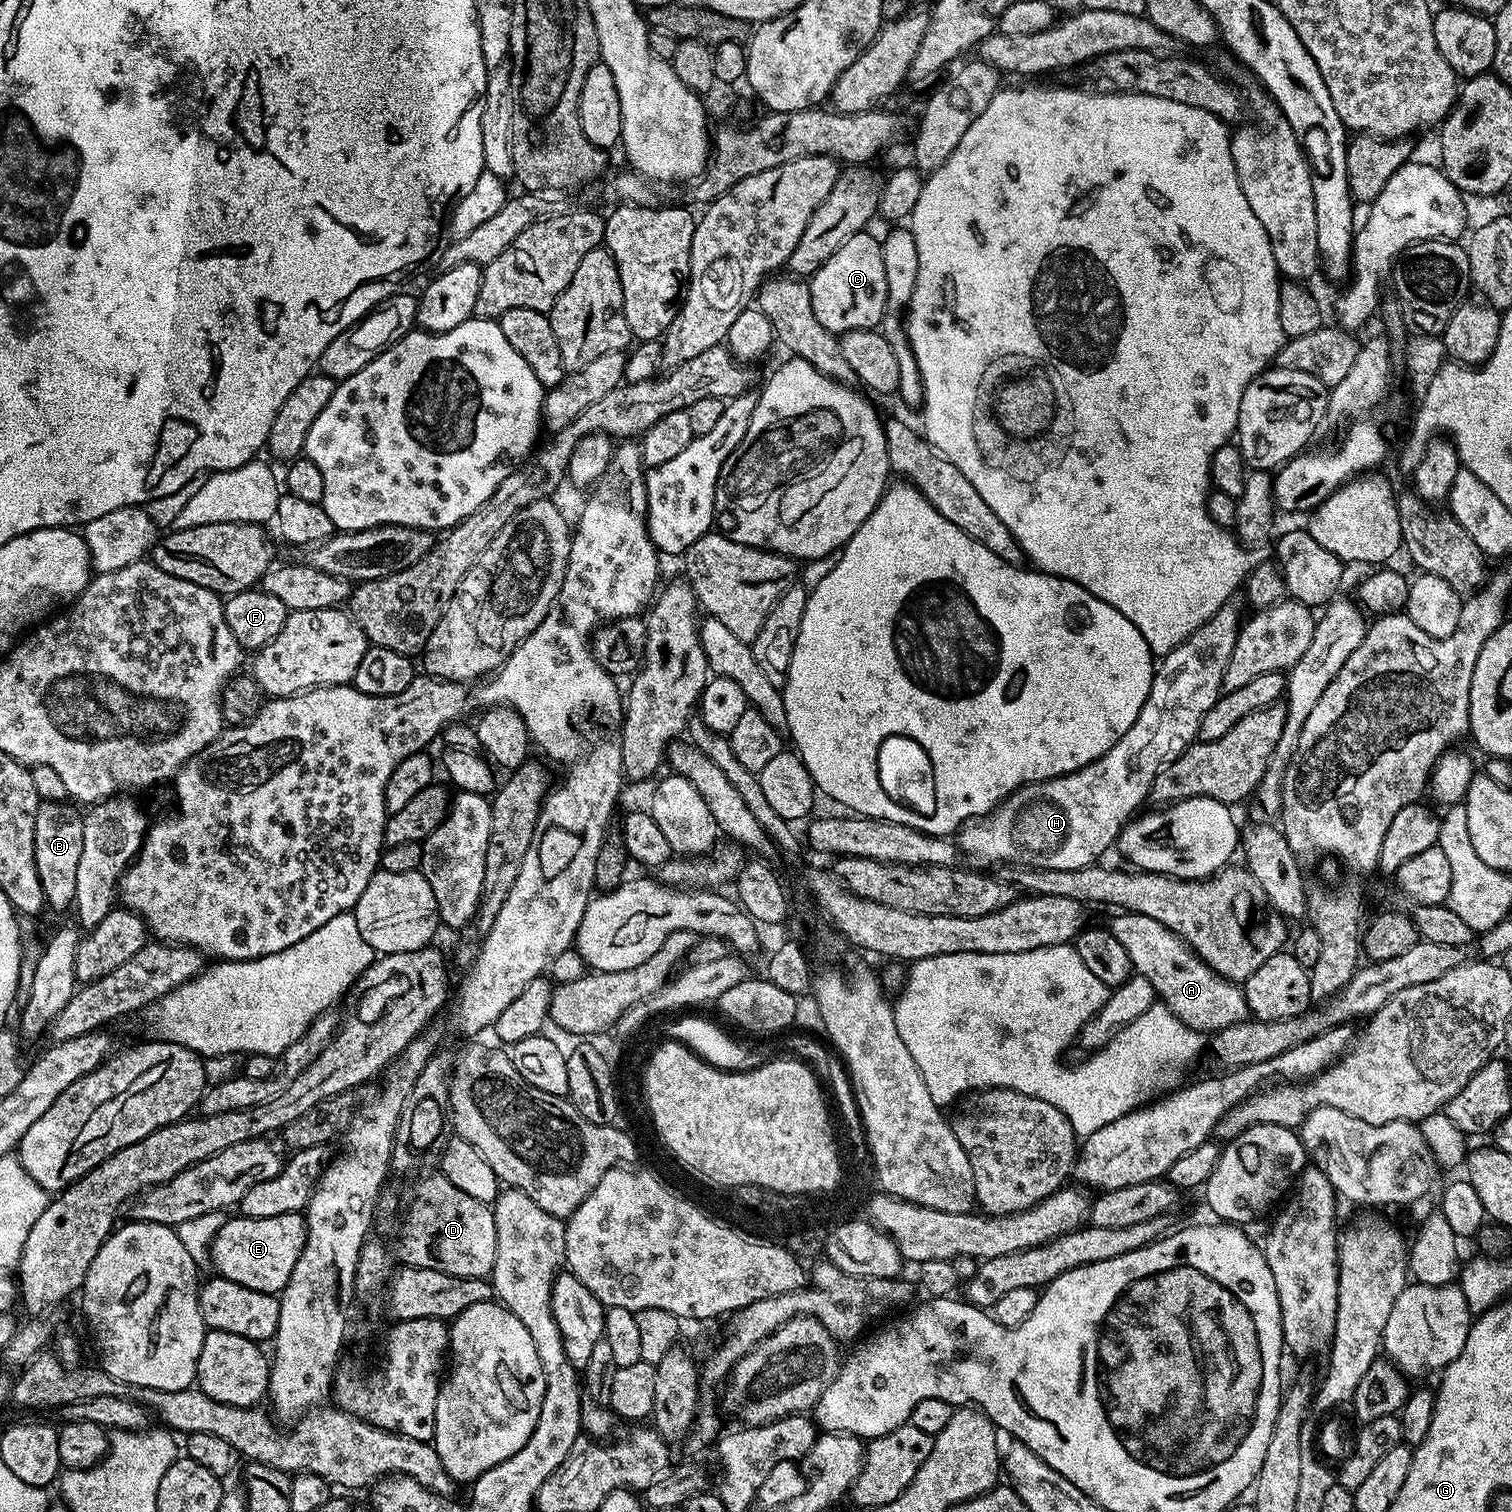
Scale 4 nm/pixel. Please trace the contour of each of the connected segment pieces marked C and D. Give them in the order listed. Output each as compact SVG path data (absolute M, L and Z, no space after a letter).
M865 230L854 234L807 281L814 314L826 330L843 334L850 330L876 328L888 311L886 269L882 267L880 240Z
M432 1174L421 1175L416 1178L421 1180L406 1185L400 1196L396 1192L383 1193L382 1212L384 1208L384 1220L392 1231L390 1248L395 1259L409 1268L442 1270L451 1276L491 1277L496 1257L491 1207L470 1198L470 1194L462 1194L443 1174L428 1175Z

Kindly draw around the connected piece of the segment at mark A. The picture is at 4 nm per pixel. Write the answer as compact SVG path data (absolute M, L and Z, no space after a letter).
M1120 910L1115 915L1106 928L1118 938L1118 946L1126 950L1135 975L1149 979L1159 1003L1167 1006L1187 1028L1201 1034L1215 1034L1226 1026L1249 1019L1243 987L1210 970L1182 937L1166 930L1162 922L1146 918L1146 914Z

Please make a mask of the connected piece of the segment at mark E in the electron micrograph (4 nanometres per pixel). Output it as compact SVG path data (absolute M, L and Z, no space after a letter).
M301 1213L278 1214L278 1218L250 1218L236 1214L228 1218L213 1238L210 1251L210 1264L216 1267L219 1275L225 1276L230 1282L238 1282L242 1286L250 1286L250 1290L279 1294L284 1291L286 1282L290 1282L290 1274L294 1274L294 1262L302 1254L306 1246L306 1230L308 1224Z

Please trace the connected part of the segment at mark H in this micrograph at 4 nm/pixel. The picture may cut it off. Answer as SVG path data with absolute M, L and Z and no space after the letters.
M1229 602L1223 604L1211 618L1202 626L1198 626L1198 630L1194 630L1194 634L1190 634L1190 638L1186 638L1186 642L1182 642L1182 646L1178 646L1174 650L1170 650L1155 665L1152 674L1152 685L1150 686L1150 694L1146 698L1146 702L1142 706L1142 710L1138 714L1138 718L1134 722L1134 726L1130 726L1130 730L1126 730L1126 734L1122 734L1122 738L1118 738L1118 742L1114 746L1110 746L1110 750L1106 750L1106 754L1102 754L1094 762L1090 762L1084 768L1079 768L1076 772L1071 772L1065 776L1058 778L1050 778L1049 780L1039 780L1037 784L1024 784L1016 792L1011 792L1005 800L993 810L987 812L985 816L978 820L973 820L964 825L958 833L958 843L960 851L965 857L973 856L976 860L985 860L988 864L996 864L995 866L1019 866L1021 868L1045 868L1046 870L1078 870L1079 868L1090 868L1097 863L1096 860L1104 851L1111 849L1116 843L1120 832L1124 828L1127 821L1130 821L1145 807L1144 799L1147 801L1152 794L1154 786L1154 778L1158 778L1158 774L1166 766L1170 766L1170 762L1174 762L1174 758L1178 758L1192 743L1196 740L1198 734L1198 726L1202 722L1202 718L1206 714L1206 710L1210 710L1210 706L1214 706L1214 702L1222 694L1224 687L1224 675L1226 674L1226 662L1230 662L1230 654L1234 654L1234 642L1238 642L1238 634L1242 627L1242 615L1235 608L1235 603Z

